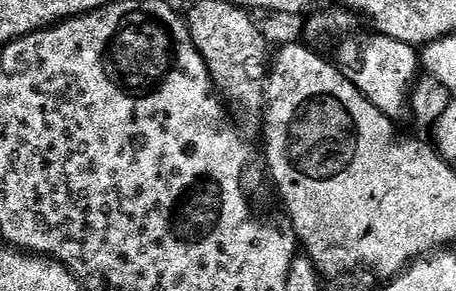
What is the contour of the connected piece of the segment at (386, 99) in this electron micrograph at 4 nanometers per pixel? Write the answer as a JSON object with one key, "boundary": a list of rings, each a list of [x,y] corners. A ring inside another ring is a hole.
{"boundary":[[[374,33],[372,37],[362,46],[357,42],[349,42],[353,40],[342,41],[338,45],[342,46],[337,50],[335,62],[347,80],[351,80],[351,84],[355,84],[355,88],[359,88],[359,92],[363,92],[363,96],[367,96],[367,100],[379,108],[379,112],[397,120],[411,102],[411,87],[419,74],[419,50],[416,46],[403,44],[386,34]]]}

